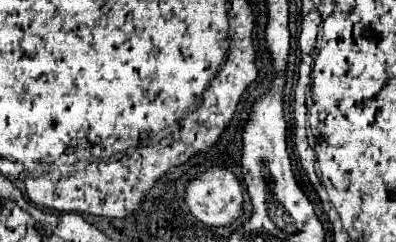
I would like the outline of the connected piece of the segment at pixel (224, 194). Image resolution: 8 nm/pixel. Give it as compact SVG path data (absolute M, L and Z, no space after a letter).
M209 166L207 170L201 170L185 188L185 204L189 206L191 214L207 226L229 226L241 216L241 202L241 182L223 166Z

